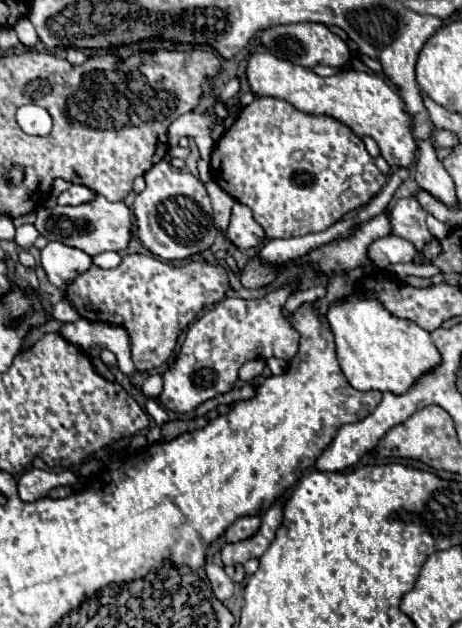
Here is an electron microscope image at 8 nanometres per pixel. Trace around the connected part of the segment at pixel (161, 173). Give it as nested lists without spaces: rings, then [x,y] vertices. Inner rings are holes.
[[[161,160],[145,174],[147,188],[135,198],[135,218],[141,244],[163,260],[187,260],[205,252],[217,236],[213,206],[205,184],[187,170],[173,170]]]

